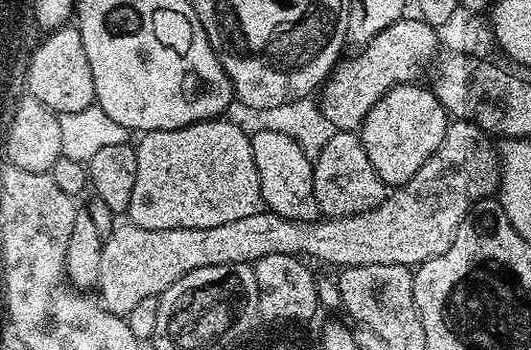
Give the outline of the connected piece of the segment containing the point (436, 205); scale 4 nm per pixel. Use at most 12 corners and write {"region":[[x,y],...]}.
{"region":[[469,120],[371,212],[115,227],[102,305],[126,317],[200,266],[342,268],[444,254],[500,160]]}

